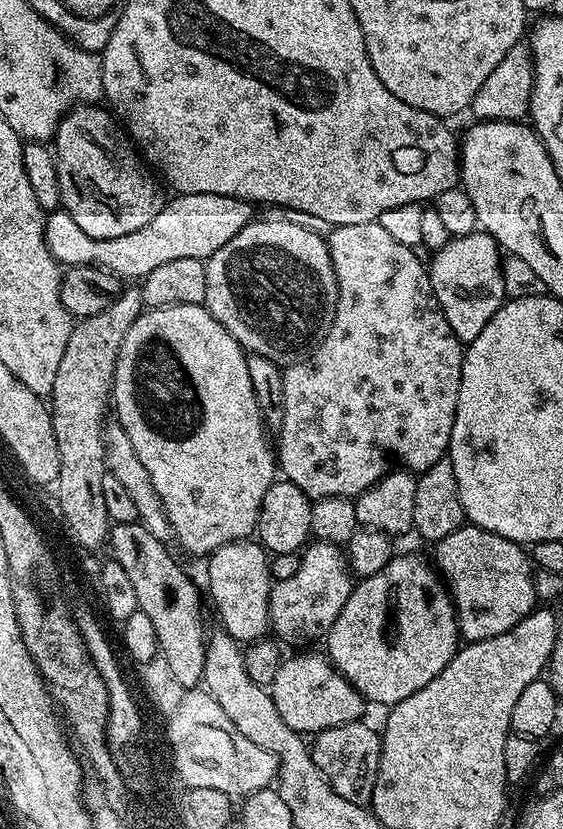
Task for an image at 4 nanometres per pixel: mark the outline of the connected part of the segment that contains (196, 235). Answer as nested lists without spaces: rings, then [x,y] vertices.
[[[180,194],[163,205],[146,226],[122,238],[90,238],[70,218],[70,214],[57,210],[44,221],[44,241],[50,254],[62,266],[74,264],[93,264],[95,268],[104,268],[124,282],[139,281],[150,270],[170,262],[174,258],[198,258],[207,261],[214,250],[222,250],[238,230],[242,230],[254,219],[253,205],[247,200],[219,196],[218,194]]]

